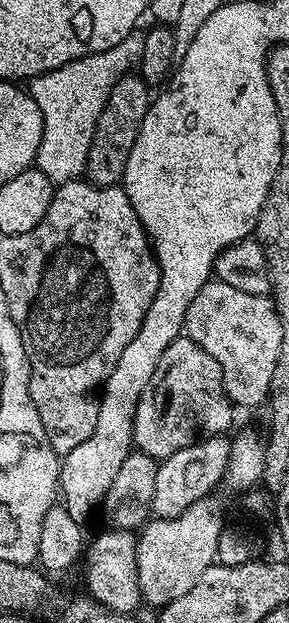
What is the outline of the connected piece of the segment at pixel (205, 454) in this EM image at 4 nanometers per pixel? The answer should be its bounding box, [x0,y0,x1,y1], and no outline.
[152,435,229,520]

